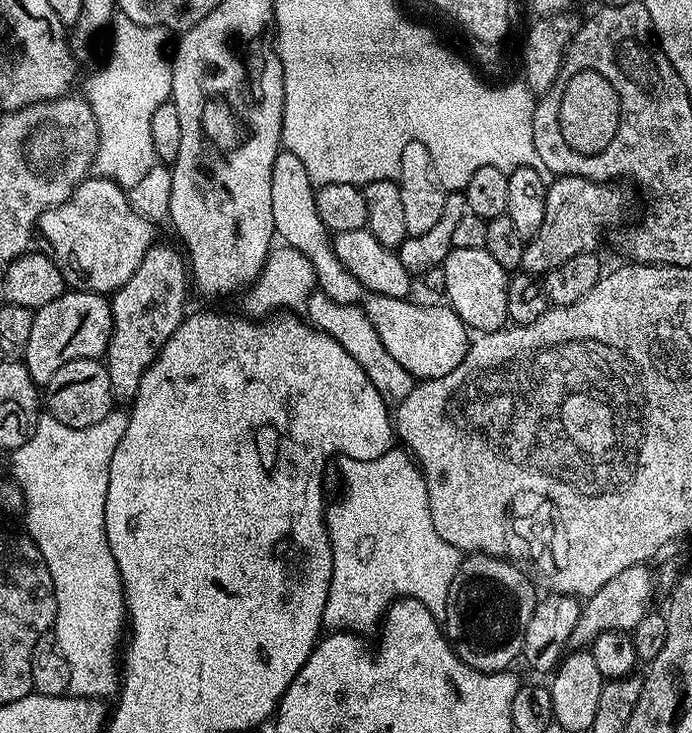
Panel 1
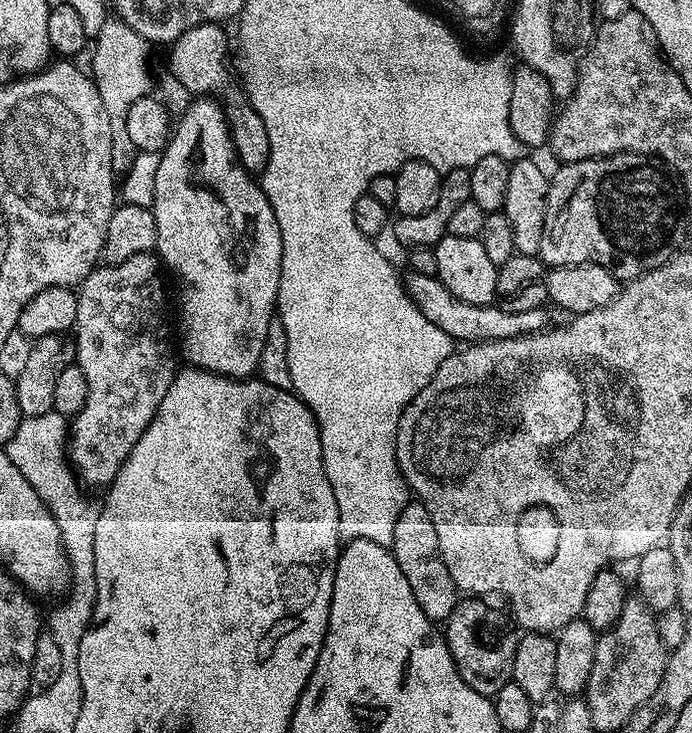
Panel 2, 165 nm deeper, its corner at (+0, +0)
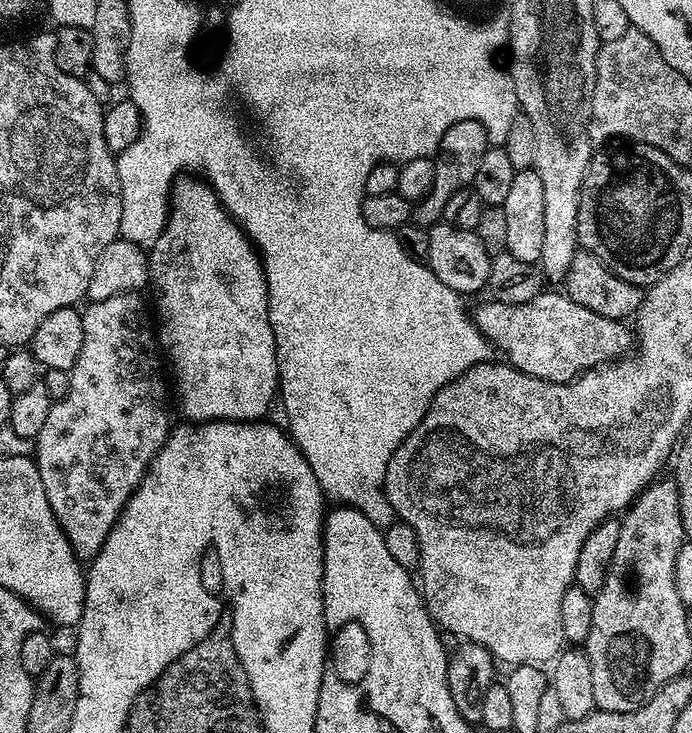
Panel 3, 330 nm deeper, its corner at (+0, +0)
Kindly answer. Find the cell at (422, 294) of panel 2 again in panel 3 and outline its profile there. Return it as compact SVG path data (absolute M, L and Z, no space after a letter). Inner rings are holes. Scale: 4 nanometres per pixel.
M560 290L539 292L530 298L530 302L521 304L503 304L491 298L485 300L485 304L477 306L476 312L474 308L478 330L497 353L508 355L505 356L507 363L534 378L564 384L600 364L611 364L621 359L634 344L627 323L602 318L602 314L578 306L578 302Z

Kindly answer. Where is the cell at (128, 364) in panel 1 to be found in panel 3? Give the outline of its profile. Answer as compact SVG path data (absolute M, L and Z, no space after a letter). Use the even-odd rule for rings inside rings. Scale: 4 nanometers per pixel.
M123 292L112 298L93 300L88 309L83 309L82 350L78 350L78 362L74 362L69 372L69 392L53 403L34 441L34 459L42 486L46 486L46 498L50 498L50 510L54 510L74 554L82 562L90 562L100 553L114 522L170 431L170 388L164 385L164 372L160 369L162 352L142 297L135 292Z

